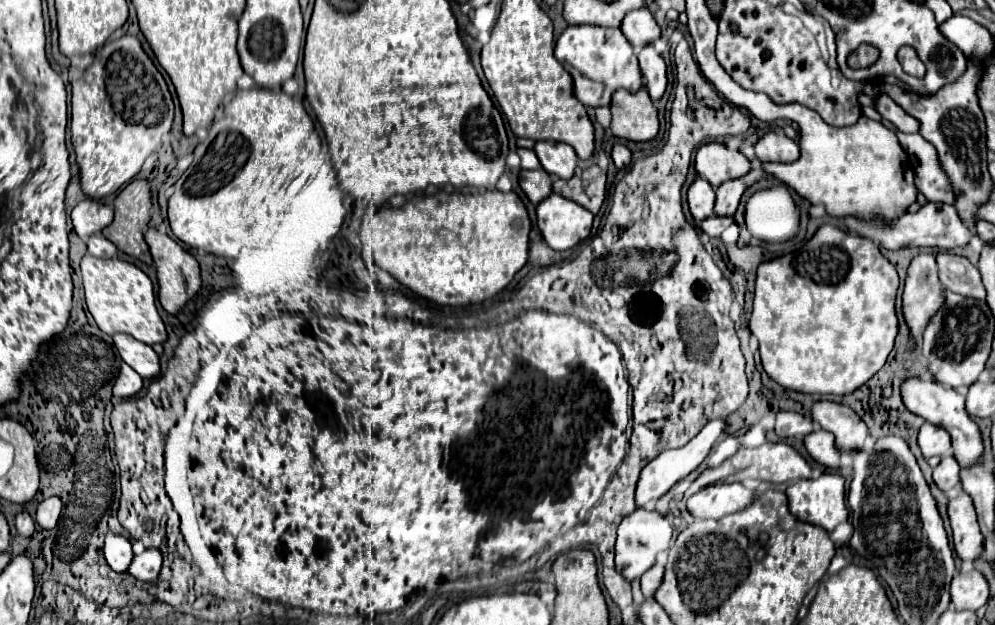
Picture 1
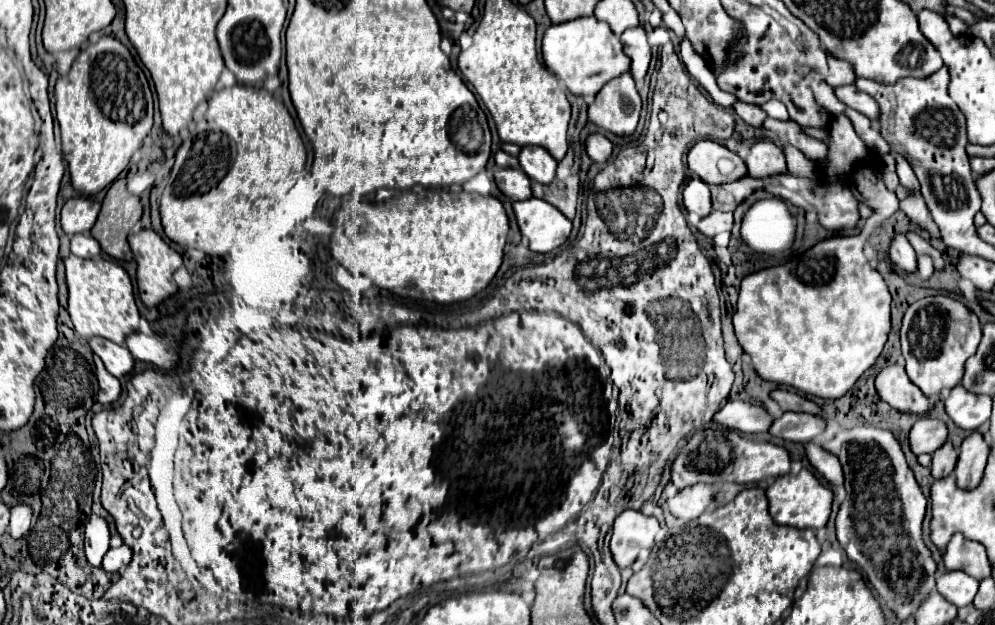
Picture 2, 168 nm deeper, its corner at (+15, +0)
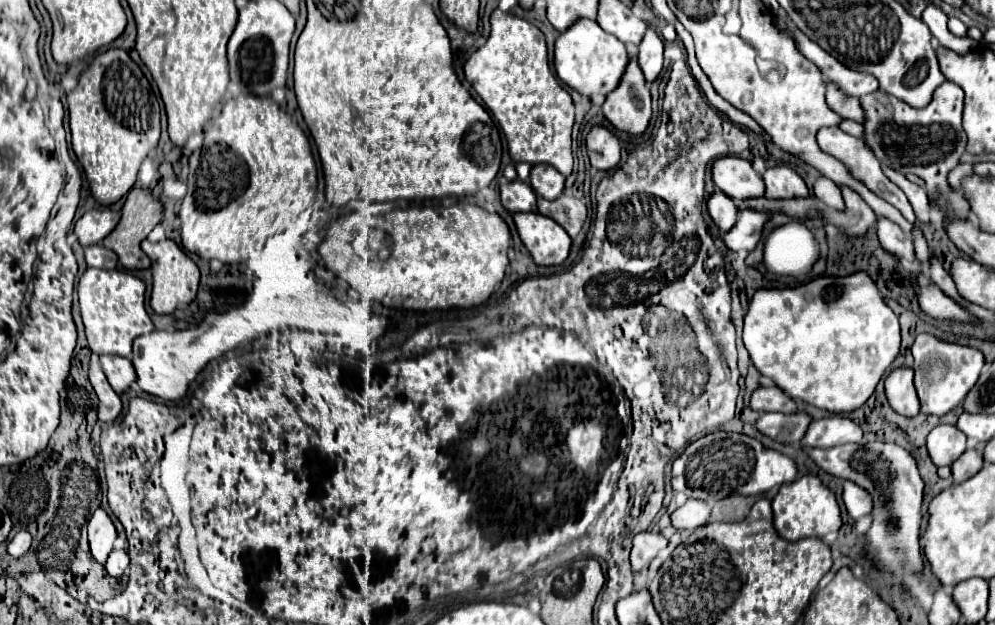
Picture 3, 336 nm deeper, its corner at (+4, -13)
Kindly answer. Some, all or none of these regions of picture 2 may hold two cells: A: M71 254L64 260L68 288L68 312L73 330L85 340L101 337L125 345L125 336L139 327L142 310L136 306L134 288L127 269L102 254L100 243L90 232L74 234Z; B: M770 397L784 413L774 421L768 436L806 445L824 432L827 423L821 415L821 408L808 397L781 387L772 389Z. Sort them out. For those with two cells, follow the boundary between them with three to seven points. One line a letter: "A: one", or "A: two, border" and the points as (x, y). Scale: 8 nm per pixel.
A: two, border (71, 254), (85, 258), (103, 255)
B: two, border (784, 412), (786, 410), (805, 411), (820, 415)

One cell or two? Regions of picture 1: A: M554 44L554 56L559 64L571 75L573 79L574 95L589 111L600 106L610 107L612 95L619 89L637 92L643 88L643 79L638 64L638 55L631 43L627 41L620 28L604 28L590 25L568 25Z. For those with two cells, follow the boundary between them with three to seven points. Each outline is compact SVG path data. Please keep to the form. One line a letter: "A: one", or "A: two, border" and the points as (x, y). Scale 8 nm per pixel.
A: one

